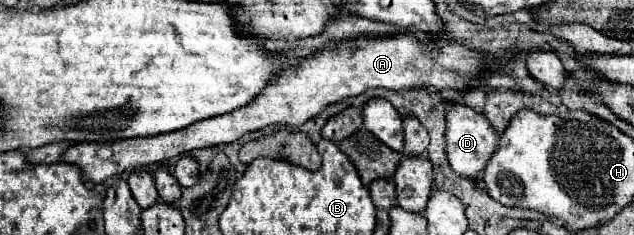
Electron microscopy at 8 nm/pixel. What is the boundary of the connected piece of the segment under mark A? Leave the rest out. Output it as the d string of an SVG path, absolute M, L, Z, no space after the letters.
M395 34L383 38L359 38L355 42L355 50L345 44L337 48L325 48L319 56L311 56L297 64L289 74L281 74L275 82L271 82L259 96L257 102L245 106L241 110L233 110L229 114L221 114L217 118L205 118L201 122L193 122L185 130L175 130L173 134L157 134L157 138L127 138L113 142L77 142L71 144L61 162L75 164L83 172L83 176L101 184L107 178L123 174L125 170L145 168L149 164L167 162L173 156L185 154L195 148L207 148L215 144L237 142L241 136L253 130L261 130L271 124L283 126L301 126L309 118L315 118L325 106L337 102L341 98L359 96L371 88L413 88L413 86L433 86L437 90L453 88L461 90L471 86L471 80L483 68L483 54L465 46L437 46L437 44L417 44L413 34Z

